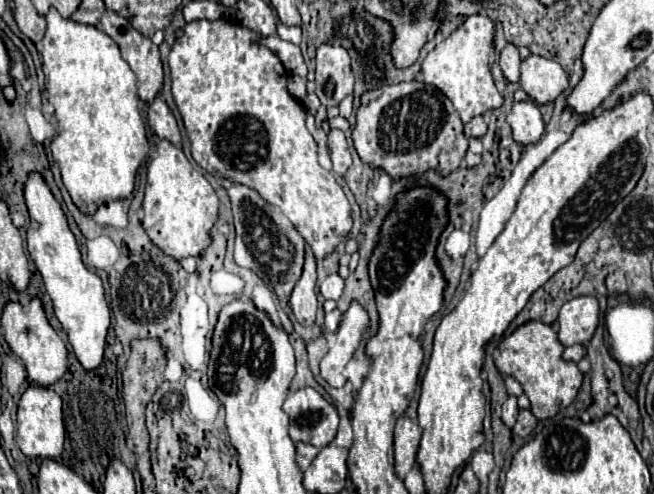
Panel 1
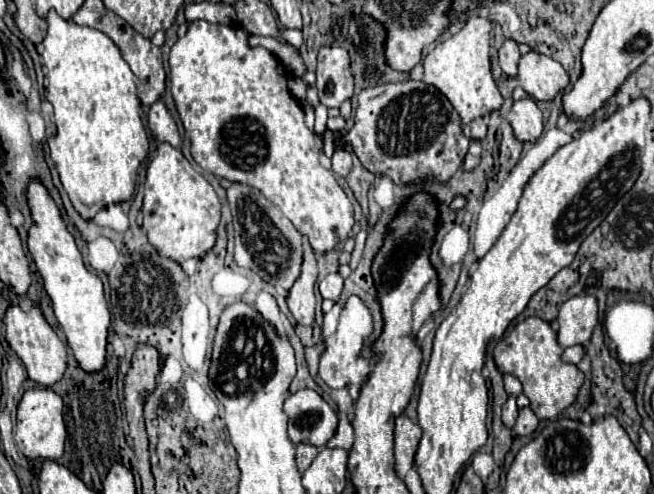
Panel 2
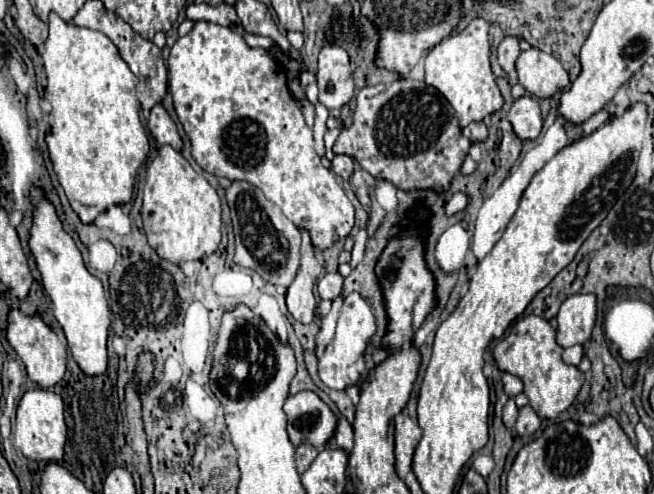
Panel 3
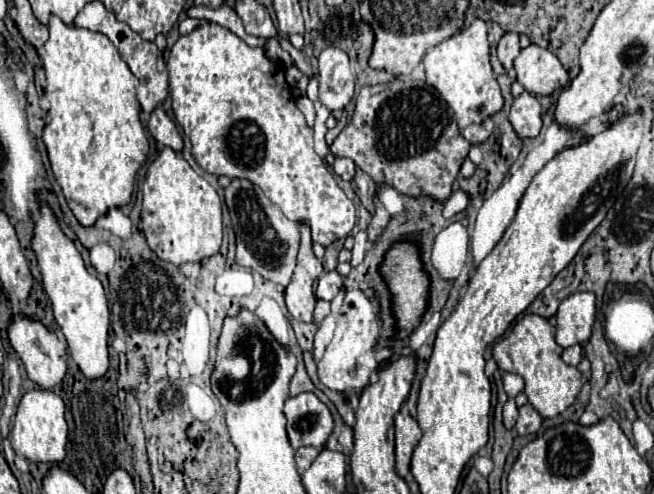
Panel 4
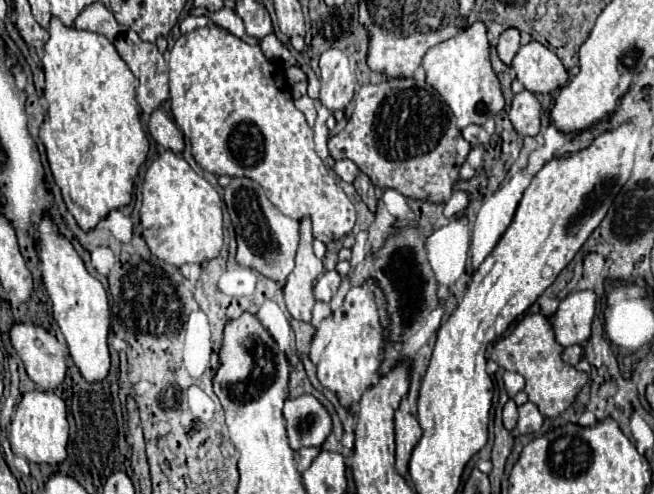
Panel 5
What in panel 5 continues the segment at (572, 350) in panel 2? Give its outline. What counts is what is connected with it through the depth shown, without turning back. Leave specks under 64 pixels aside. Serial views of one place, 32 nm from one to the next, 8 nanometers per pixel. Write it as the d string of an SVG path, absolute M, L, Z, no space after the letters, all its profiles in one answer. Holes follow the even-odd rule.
M578 344L576 346L568 346L562 352L562 360L572 364L572 366L576 366L580 362L580 358L582 358L582 346L578 346Z

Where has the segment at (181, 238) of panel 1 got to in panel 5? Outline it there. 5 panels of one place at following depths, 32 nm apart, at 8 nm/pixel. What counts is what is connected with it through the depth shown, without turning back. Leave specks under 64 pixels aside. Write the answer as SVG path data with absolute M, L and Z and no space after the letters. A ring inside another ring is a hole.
M166 150L147 169L140 208L142 236L160 260L182 266L216 258L222 248L222 200L214 186L198 176L182 154Z

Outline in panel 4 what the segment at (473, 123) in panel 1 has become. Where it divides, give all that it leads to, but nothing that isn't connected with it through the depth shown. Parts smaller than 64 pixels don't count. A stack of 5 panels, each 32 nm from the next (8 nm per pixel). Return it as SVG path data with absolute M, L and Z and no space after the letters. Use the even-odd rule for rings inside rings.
M470 124L470 126L466 126L462 130L462 134L470 144L480 144L480 142L484 142L488 138L488 132L486 132L486 128L482 124Z

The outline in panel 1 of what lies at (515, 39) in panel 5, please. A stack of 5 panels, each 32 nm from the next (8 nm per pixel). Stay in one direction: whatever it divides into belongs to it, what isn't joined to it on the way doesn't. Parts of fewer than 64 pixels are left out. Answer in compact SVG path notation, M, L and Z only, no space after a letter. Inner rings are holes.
M508 44L504 48L504 52L500 54L500 68L502 68L508 82L518 82L520 80L520 56L518 56L516 46Z

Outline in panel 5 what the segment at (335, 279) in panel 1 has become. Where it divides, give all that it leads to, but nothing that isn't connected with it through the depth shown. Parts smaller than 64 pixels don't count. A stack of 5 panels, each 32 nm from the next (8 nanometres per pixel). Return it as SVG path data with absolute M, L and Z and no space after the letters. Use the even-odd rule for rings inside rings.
M322 274L314 286L314 296L316 300L324 300L324 302L330 302L332 296L336 292L336 282L330 280L330 274Z

